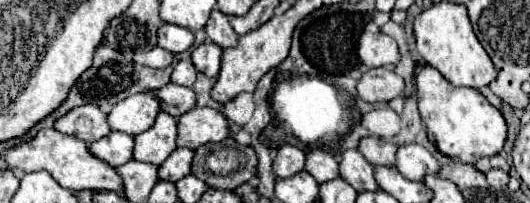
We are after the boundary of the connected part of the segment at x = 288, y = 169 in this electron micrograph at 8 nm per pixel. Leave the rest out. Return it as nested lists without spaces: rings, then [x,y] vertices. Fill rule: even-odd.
[[[286,144],[278,150],[272,170],[278,178],[288,178],[288,176],[294,176],[296,172],[304,170],[304,160],[306,160],[306,152],[302,152],[296,146]]]

